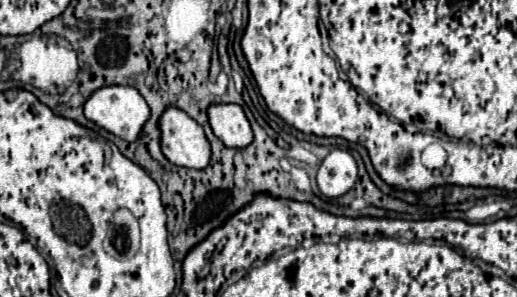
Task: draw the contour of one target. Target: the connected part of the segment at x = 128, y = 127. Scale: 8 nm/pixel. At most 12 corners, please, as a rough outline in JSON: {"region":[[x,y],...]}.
{"region":[[106,85],[84,115],[136,141],[150,109],[134,87]]}

